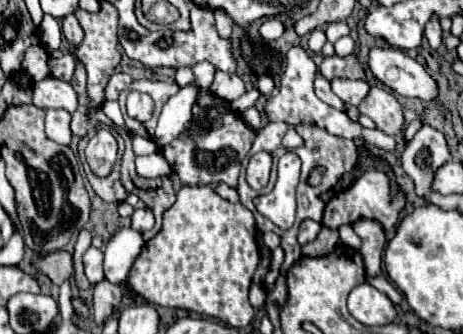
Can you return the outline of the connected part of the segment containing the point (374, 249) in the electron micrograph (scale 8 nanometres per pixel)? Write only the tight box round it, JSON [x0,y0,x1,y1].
[353,219,387,275]

